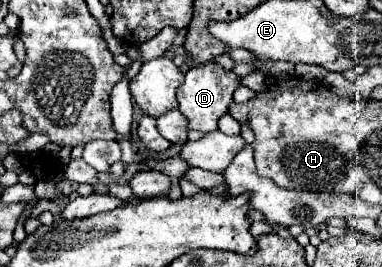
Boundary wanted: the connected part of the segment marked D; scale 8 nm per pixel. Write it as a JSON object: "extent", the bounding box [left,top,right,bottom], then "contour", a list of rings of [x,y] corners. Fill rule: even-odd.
{"extent":[177,62,241,132],"contour":[[[209,62],[201,66],[193,66],[185,74],[185,82],[177,88],[177,102],[181,114],[189,120],[189,130],[199,130],[199,132],[213,132],[217,130],[217,120],[227,112],[233,92],[241,86],[239,76],[233,72],[223,70],[219,64]]]}

